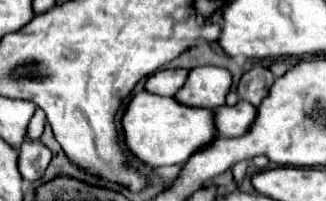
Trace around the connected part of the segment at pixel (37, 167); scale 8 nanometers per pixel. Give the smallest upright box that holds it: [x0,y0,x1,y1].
[19,138,51,182]

